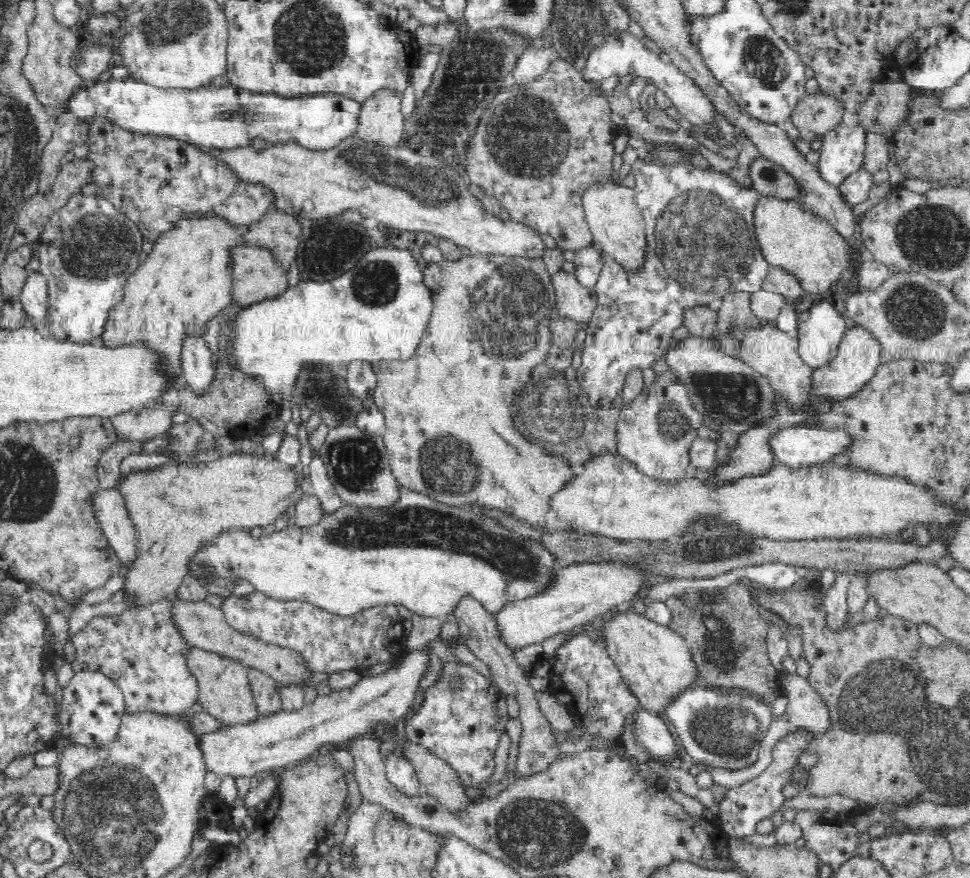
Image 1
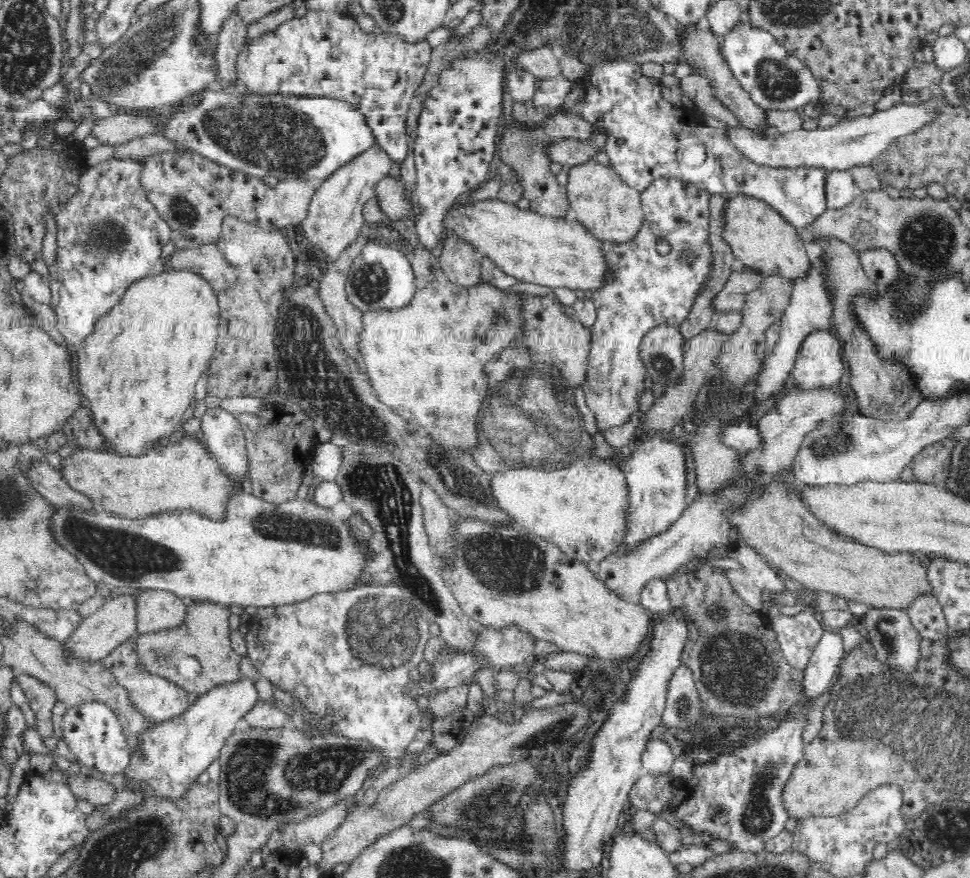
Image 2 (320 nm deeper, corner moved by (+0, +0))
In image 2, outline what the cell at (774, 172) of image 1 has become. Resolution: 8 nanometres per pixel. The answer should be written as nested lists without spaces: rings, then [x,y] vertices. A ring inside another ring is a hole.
[[[558,139],[548,146],[548,155],[553,162],[574,167],[596,161],[600,147],[591,141]]]

